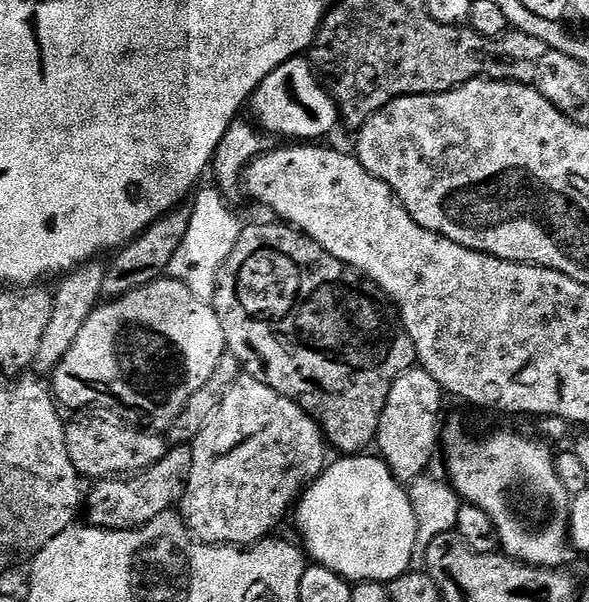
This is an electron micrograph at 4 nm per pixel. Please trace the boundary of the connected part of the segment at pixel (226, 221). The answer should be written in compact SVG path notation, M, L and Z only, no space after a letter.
M201 190L193 197L188 232L184 232L184 240L180 240L180 248L176 248L176 256L172 256L166 274L184 284L196 300L213 303L218 273L224 268L224 260L232 256L232 248L236 248L236 240L240 240L244 222L226 207L228 202L221 190Z

